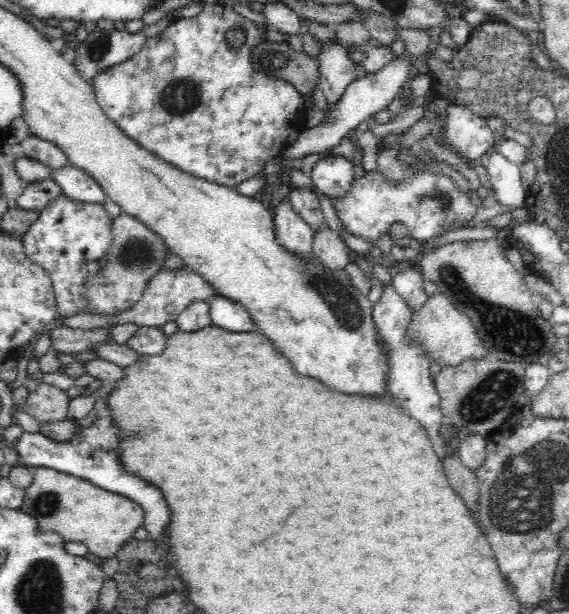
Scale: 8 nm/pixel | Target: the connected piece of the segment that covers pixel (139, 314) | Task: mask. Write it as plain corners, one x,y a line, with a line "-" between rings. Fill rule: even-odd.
186,264
176,269
162,268
157,271
146,283
141,299
138,299
130,309
116,315
97,315
96,313
80,313
60,321
60,328
70,328
82,331
93,331
96,329
110,329
113,326
132,324
140,327
160,328
176,319
186,310
188,305
204,301
209,304
217,297
217,292
202,276
192,271

